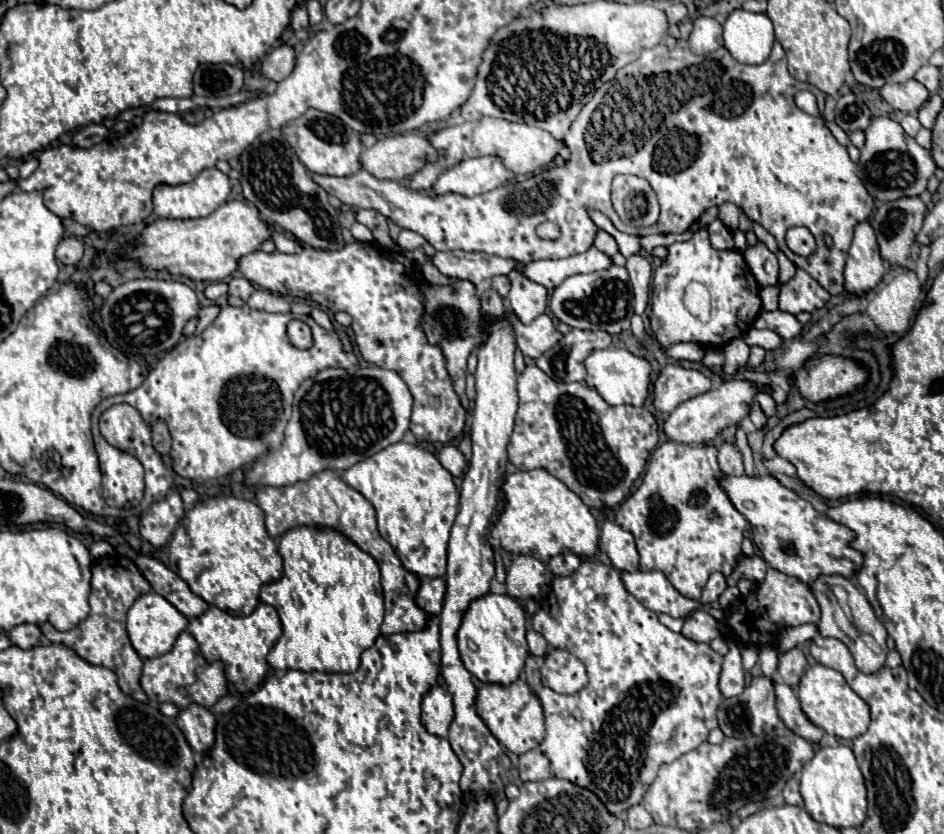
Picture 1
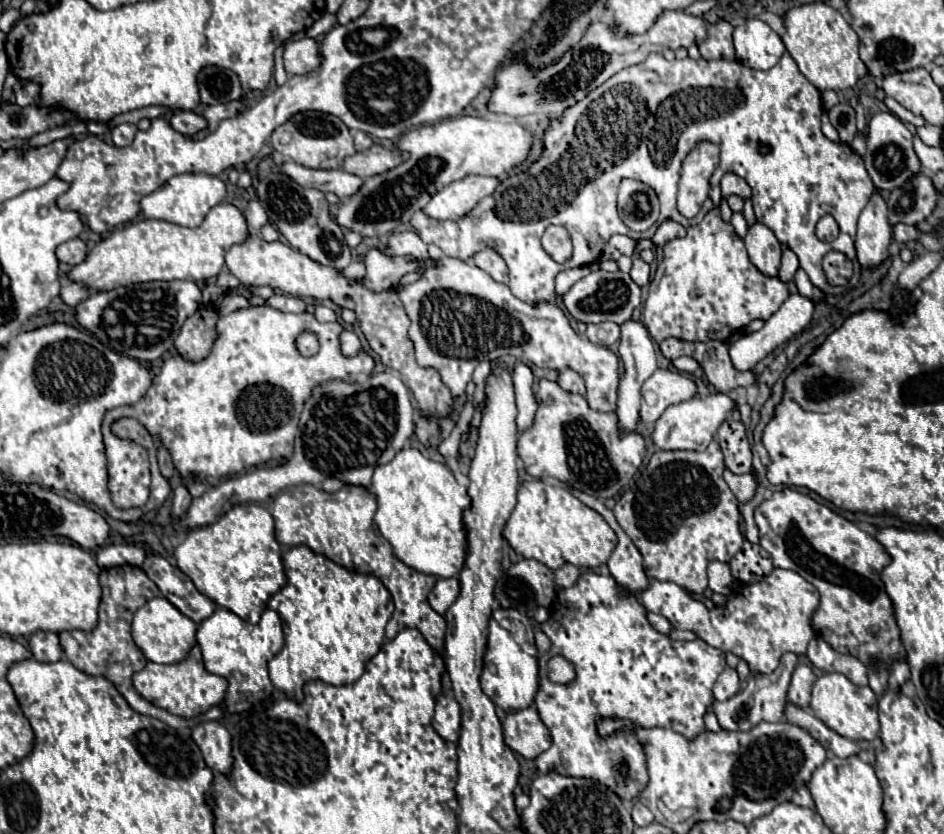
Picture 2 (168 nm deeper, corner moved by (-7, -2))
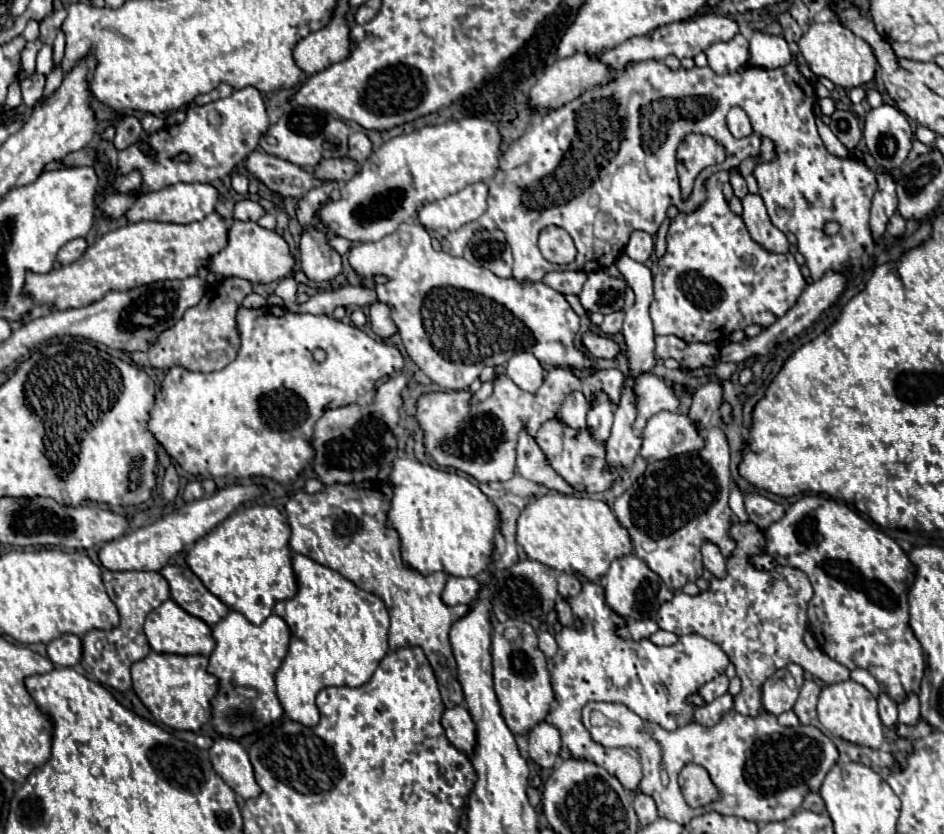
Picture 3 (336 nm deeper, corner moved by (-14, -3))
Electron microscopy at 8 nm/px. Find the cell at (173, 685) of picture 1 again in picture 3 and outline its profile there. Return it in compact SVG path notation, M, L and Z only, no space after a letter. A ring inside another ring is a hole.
M150 652L146 658L132 664L132 690L142 700L142 704L152 712L152 716L174 730L200 730L204 722L210 720L210 700L218 692L218 680L206 670L206 656L178 656L178 654L158 654Z

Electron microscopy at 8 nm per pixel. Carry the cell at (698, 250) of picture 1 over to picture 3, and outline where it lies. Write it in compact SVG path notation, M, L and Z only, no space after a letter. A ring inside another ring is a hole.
M720 170L706 182L706 200L694 212L680 212L670 220L666 236L666 254L658 262L654 276L654 300L650 316L654 322L654 334L672 334L684 342L710 342L726 340L734 330L744 330L750 324L762 326L762 330L774 324L806 288L800 266L790 252L772 254L754 242L742 222L742 216L734 214L722 194L722 182L728 180L728 172Z

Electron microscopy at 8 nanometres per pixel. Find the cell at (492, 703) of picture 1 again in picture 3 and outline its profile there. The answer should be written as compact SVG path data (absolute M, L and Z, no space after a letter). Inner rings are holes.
M540 722L528 732L528 748L530 748L530 758L536 764L540 764L542 768L552 768L560 752L558 730L548 722Z

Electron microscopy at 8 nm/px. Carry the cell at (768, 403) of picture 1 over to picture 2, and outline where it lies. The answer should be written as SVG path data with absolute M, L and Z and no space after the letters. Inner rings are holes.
M793 293L777 313L771 315L771 319L765 321L765 327L757 333L749 333L749 335L743 335L741 339L737 339L735 343L731 343L729 347L729 355L731 355L731 361L735 365L737 371L749 371L753 369L765 355L769 355L775 347L787 343L793 335L797 335L799 331L803 331L809 323L811 323L811 317L813 317L813 301L801 297L799 293Z

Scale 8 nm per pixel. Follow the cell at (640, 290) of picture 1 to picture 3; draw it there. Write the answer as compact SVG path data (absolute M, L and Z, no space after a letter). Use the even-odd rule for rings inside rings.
M634 230L630 234L630 240L626 244L626 254L638 262L646 262L650 258L650 252L654 250L654 242L652 242L652 236L642 232L642 230Z

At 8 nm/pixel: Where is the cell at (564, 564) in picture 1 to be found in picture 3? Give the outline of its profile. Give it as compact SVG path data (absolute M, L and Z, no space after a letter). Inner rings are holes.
M560 574L558 576L558 594L562 598L574 598L574 594L578 594L580 588L582 588L582 584L574 574Z

